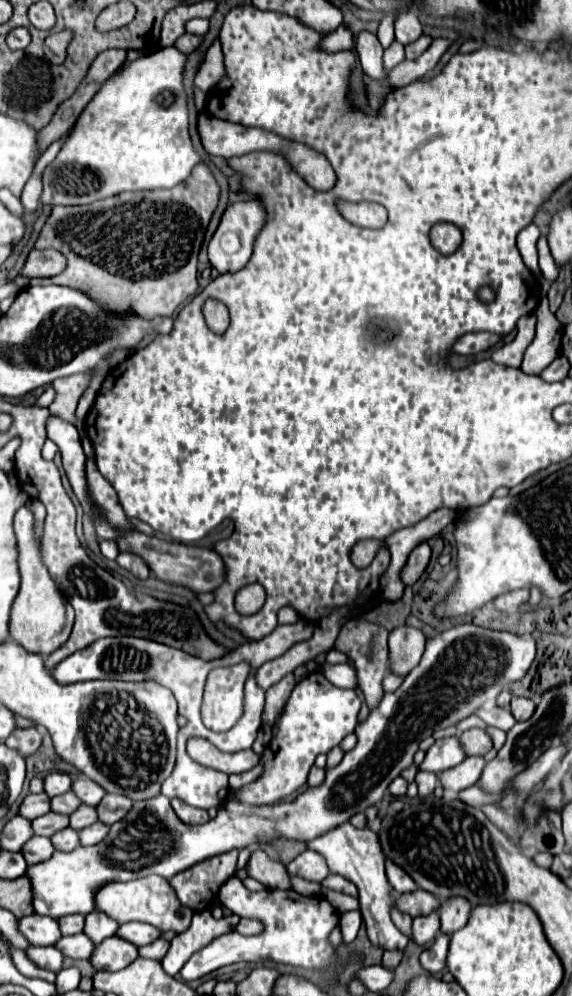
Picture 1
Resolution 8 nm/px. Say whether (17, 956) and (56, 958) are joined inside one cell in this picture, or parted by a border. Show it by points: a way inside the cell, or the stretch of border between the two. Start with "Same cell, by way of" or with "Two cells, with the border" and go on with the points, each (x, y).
Two cells, with the border (24, 950), (26, 957), (34, 965), (42, 969), (49, 969), (56, 974)

